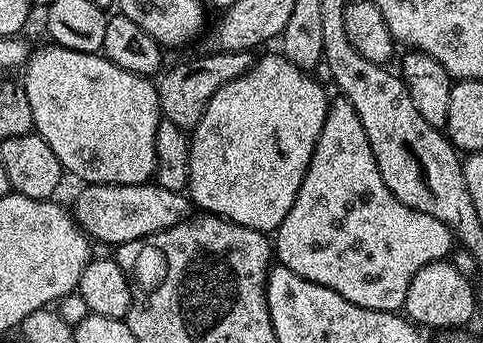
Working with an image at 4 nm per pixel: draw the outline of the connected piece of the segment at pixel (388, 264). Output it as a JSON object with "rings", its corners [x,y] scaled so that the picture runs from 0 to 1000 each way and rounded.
{"rings":[[[698,292],[681,297],[671,370],[646,440],[629,534],[621,534],[621,557],[613,569],[613,592],[605,592],[605,615],[588,627],[588,650],[580,650],[565,682],[563,726],[571,741],[573,770],[613,790],[613,802],[646,825],[663,825],[663,837],[679,837],[712,860],[720,883],[812,913],[839,892],[845,837],[861,790],[896,761],[930,752],[944,700],[930,662],[911,650],[911,638],[894,638],[894,627],[878,627],[878,615],[861,615],[828,592],[828,580],[820,580],[820,569],[803,557],[770,452],[762,394],[754,394],[741,327],[725,294]]]}

